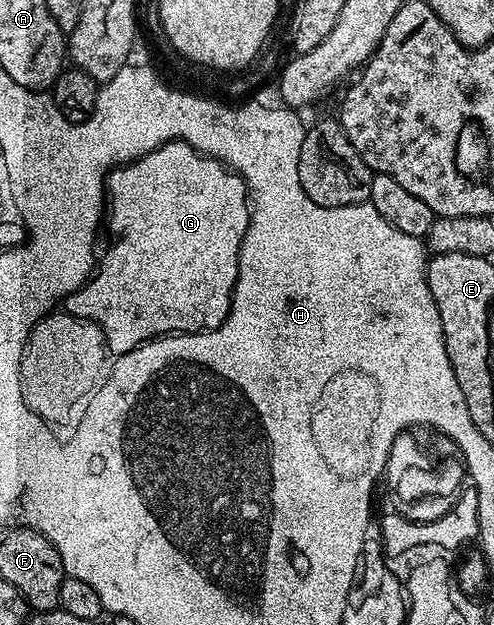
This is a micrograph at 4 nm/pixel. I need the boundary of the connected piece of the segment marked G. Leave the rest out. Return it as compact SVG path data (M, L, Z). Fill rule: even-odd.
M179 140L165 142L160 148L140 156L134 162L127 162L125 166L115 166L106 176L105 197L108 199L108 222L110 218L110 234L114 237L114 243L107 248L103 258L101 255L96 269L86 279L82 289L77 290L76 296L70 300L70 310L94 319L102 331L107 351L114 356L127 354L135 347L141 346L144 342L153 341L157 337L172 333L198 333L201 330L214 330L222 325L230 311L231 297L234 295L240 244L250 227L252 203L248 197L246 181L223 162L217 162L214 158L209 158L207 154L201 154L196 148Z

